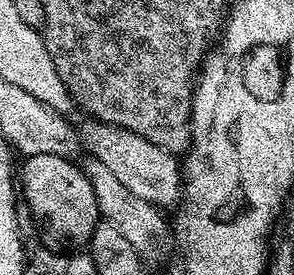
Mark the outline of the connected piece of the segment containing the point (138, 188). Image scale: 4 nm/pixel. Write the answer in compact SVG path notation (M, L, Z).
M85 119L79 125L79 132L84 148L90 149L96 161L108 167L132 193L139 195L139 199L147 199L147 203L158 207L176 206L182 200L183 169L170 150L151 143L151 139L143 139L143 135L135 135L135 131L96 119Z

